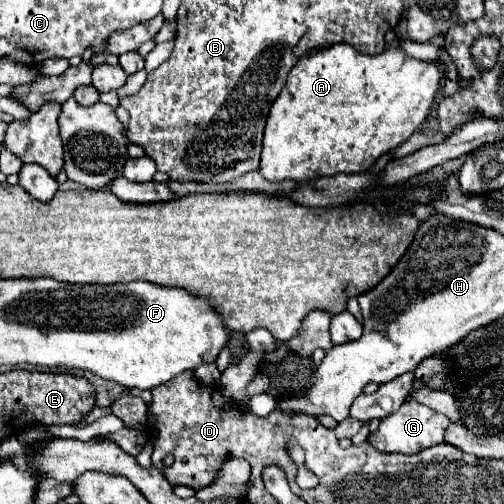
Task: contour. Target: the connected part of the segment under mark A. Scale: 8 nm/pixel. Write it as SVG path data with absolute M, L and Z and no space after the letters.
M333 44L311 50L301 56L299 64L289 72L287 84L269 110L259 172L271 182L305 182L341 172L365 172L379 156L395 150L423 124L439 90L439 82L441 70L435 64L409 58L401 48L387 48L375 56L363 56L361 52L355 52L351 44Z

